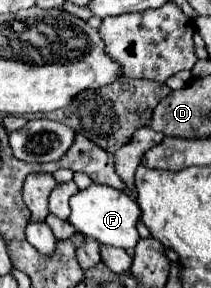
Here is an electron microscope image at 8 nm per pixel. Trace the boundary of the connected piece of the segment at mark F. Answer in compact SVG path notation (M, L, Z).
M91 183L87 189L81 189L73 195L69 199L69 205L71 205L69 223L83 235L87 235L103 245L121 247L121 249L133 249L135 243L139 241L135 223L141 215L141 209L129 195L125 195L125 191L117 191L113 187Z

